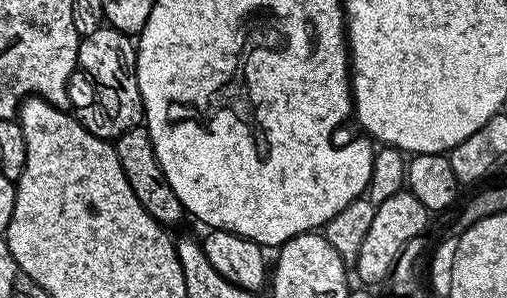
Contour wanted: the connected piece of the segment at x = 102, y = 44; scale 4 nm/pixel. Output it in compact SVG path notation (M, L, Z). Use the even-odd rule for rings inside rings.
M101 24L97 30L85 33L80 39L78 52L79 69L91 71L97 84L97 96L102 96L109 106L103 110L108 118L102 134L112 140L124 130L132 129L144 122L144 101L140 99L140 89L136 79L136 46L129 35L113 26Z

